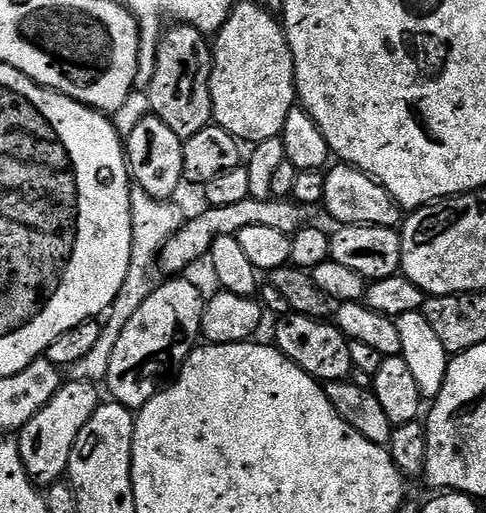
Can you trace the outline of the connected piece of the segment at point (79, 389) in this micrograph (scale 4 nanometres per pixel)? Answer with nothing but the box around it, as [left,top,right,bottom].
[16,382,100,489]

